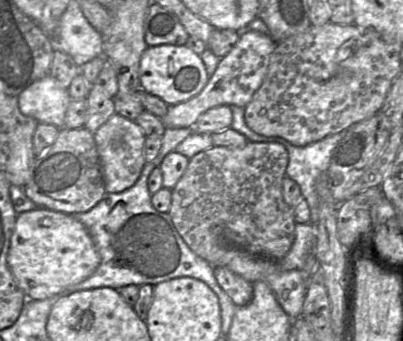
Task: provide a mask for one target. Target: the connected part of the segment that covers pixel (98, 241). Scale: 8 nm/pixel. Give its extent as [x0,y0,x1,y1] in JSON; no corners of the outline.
[65,127,204,293]

